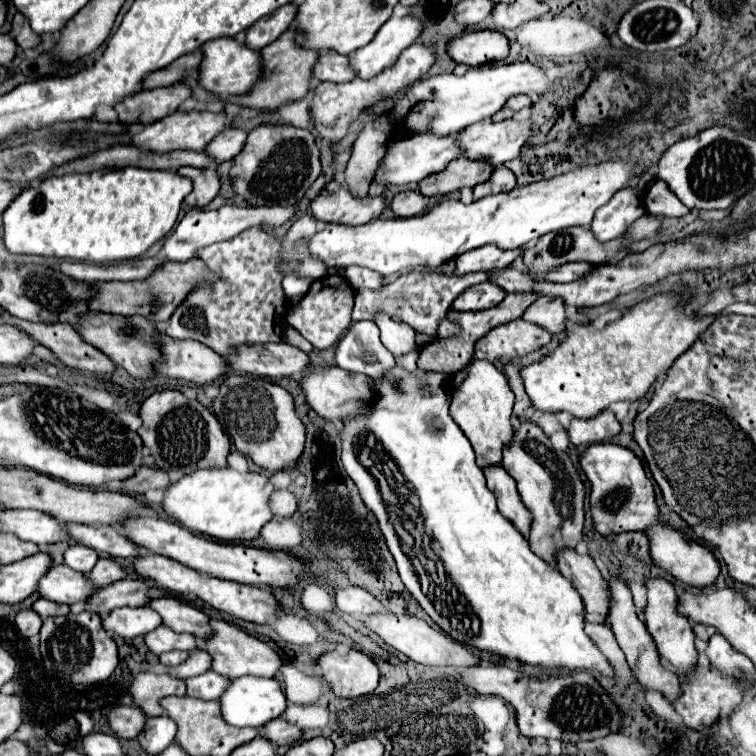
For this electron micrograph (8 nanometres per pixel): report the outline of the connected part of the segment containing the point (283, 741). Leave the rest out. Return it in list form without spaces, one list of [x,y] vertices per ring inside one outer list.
[[[282,716],[278,720],[270,720],[270,724],[260,728],[260,736],[266,740],[272,740],[276,746],[292,746],[294,742],[300,740],[302,730],[298,726],[292,726],[286,722]]]

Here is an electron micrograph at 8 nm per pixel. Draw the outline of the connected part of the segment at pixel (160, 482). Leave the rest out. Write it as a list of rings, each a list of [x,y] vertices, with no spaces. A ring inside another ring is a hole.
[[[142,466],[142,468],[138,468],[138,472],[136,472],[134,476],[130,476],[130,480],[126,480],[126,482],[122,482],[122,484],[124,484],[122,488],[124,488],[126,494],[136,496],[136,494],[144,494],[144,492],[150,490],[150,488],[160,488],[160,490],[164,490],[164,488],[170,484],[170,480],[168,480],[166,472],[160,470],[160,468]]]

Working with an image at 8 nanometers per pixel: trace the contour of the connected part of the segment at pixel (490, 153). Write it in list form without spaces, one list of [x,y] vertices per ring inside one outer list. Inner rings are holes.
[[[482,120],[472,126],[468,126],[458,136],[458,144],[466,148],[466,158],[472,160],[486,160],[488,164],[502,166],[508,160],[514,160],[522,146],[530,140],[534,132],[534,126],[530,120],[502,120],[502,122],[490,122]]]

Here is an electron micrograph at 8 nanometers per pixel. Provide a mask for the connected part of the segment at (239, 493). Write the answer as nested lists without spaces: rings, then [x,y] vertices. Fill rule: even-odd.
[[[232,468],[196,470],[172,482],[164,490],[162,508],[194,534],[210,536],[218,542],[250,542],[260,534],[260,528],[272,518],[268,498],[274,486],[264,474],[236,472]]]

